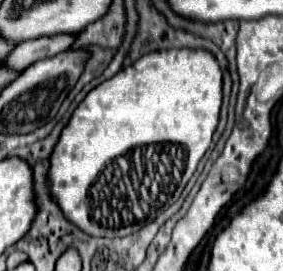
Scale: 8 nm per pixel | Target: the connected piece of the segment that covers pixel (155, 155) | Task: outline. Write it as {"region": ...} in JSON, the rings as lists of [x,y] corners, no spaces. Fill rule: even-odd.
{"region":[[[183,47],[183,49],[151,51],[151,53],[143,55],[141,59],[137,59],[133,65],[123,67],[113,79],[107,79],[101,85],[97,85],[93,91],[89,91],[89,95],[75,109],[71,121],[63,129],[63,133],[59,137],[59,143],[55,145],[55,151],[51,155],[49,183],[51,183],[53,197],[59,203],[59,207],[63,209],[65,217],[69,217],[69,221],[73,221],[79,229],[83,229],[85,233],[89,233],[93,237],[127,237],[127,235],[139,231],[139,227],[151,223],[157,215],[161,215],[167,207],[171,207],[179,199],[187,181],[191,179],[191,175],[197,169],[197,163],[201,161],[205,151],[211,147],[213,133],[219,125],[221,105],[223,105],[223,75],[221,75],[219,61],[207,49],[187,49],[187,47]]]}

